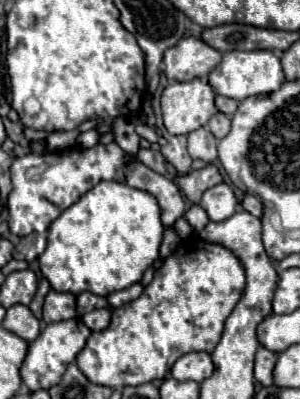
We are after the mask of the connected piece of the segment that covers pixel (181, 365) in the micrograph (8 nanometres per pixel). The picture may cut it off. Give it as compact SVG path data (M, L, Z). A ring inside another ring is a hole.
M191 352L181 356L171 368L171 376L175 380L193 380L203 382L213 374L213 362L207 352Z

